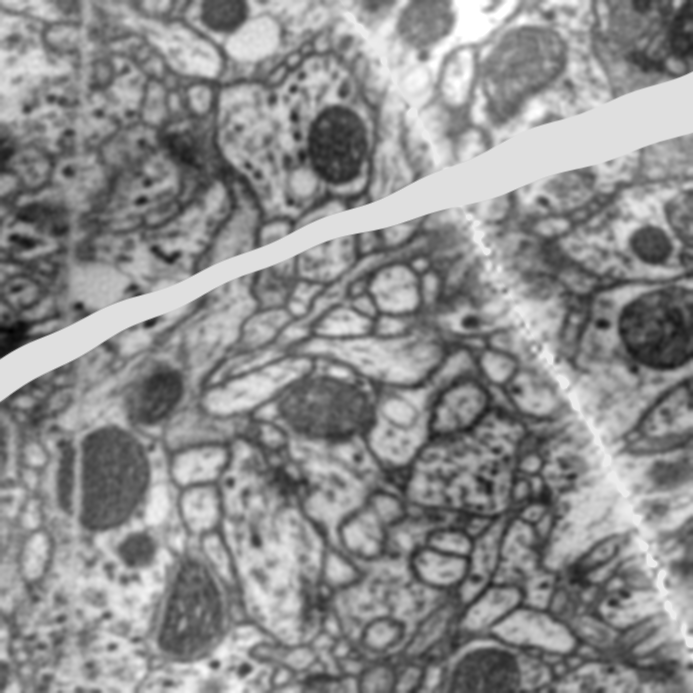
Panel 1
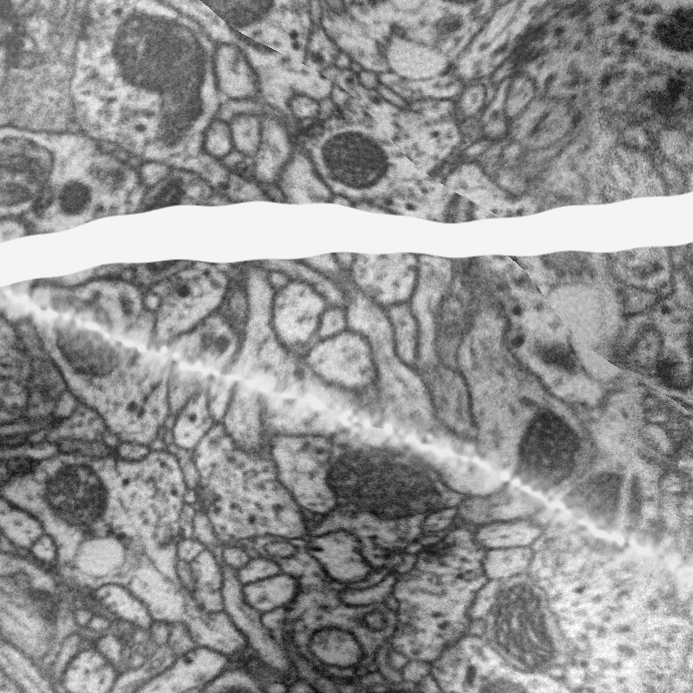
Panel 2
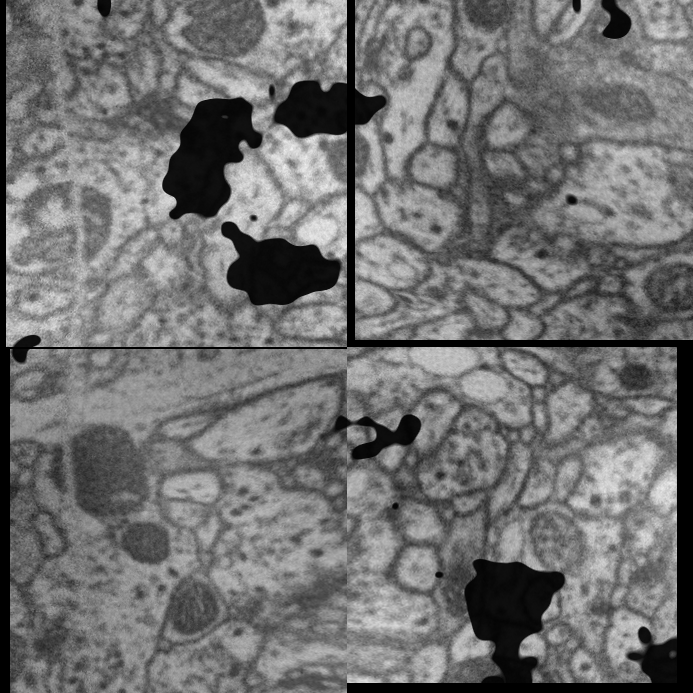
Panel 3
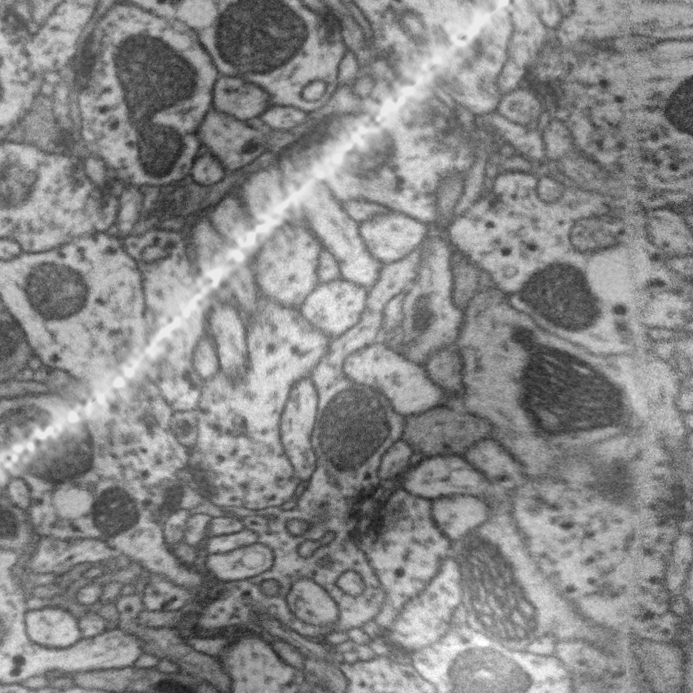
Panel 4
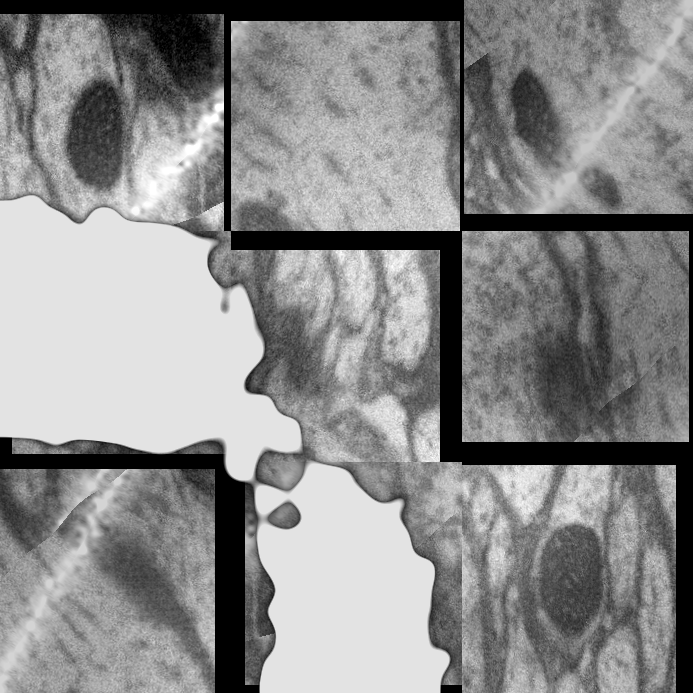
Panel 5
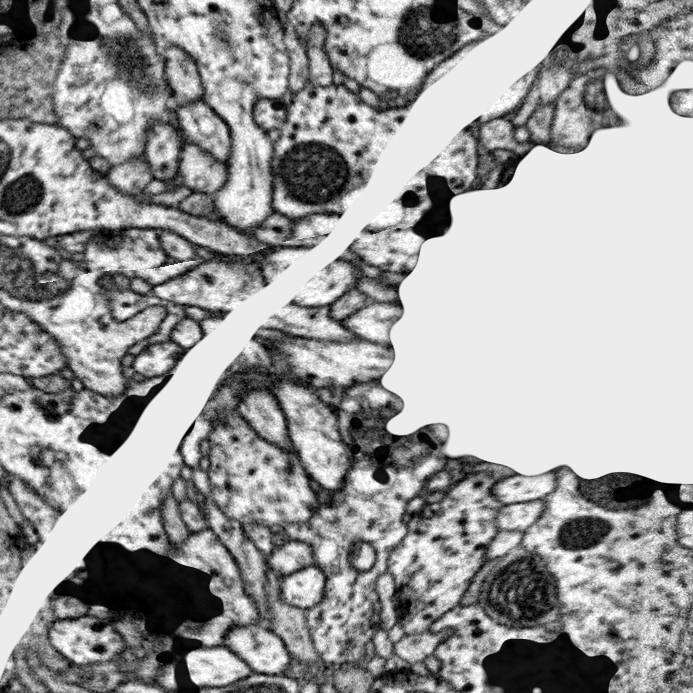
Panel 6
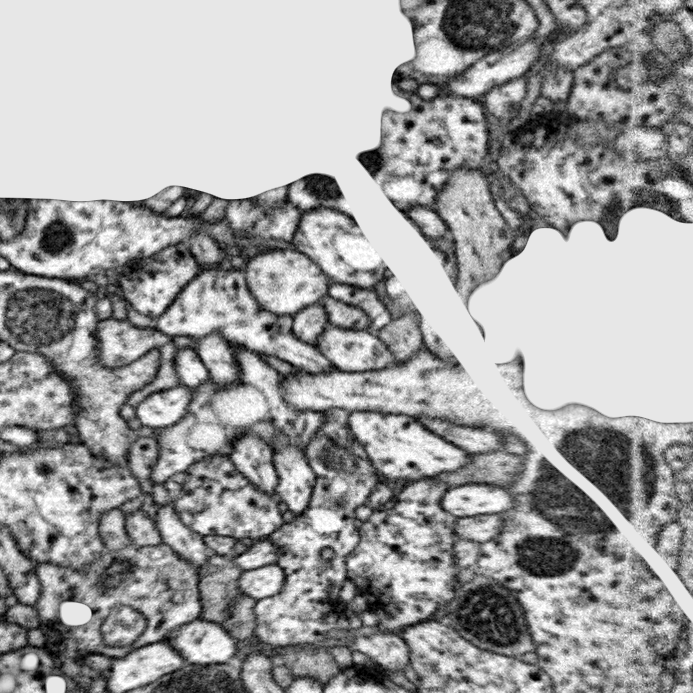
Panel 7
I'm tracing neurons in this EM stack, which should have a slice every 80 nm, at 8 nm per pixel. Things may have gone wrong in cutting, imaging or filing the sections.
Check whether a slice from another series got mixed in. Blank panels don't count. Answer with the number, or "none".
5

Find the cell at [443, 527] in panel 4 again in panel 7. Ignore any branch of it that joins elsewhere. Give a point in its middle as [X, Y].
[478, 529]

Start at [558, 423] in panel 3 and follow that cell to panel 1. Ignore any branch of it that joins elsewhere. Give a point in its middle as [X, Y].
[642, 342]

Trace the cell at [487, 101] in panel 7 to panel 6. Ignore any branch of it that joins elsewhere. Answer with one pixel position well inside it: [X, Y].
[497, 134]

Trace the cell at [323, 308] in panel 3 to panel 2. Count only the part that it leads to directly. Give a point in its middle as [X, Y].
[347, 360]

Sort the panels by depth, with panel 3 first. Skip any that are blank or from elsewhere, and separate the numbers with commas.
3, 7, 6, 1, 2, 4

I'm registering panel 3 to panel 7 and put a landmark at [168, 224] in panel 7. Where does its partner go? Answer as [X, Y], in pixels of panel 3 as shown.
[512, 210]

